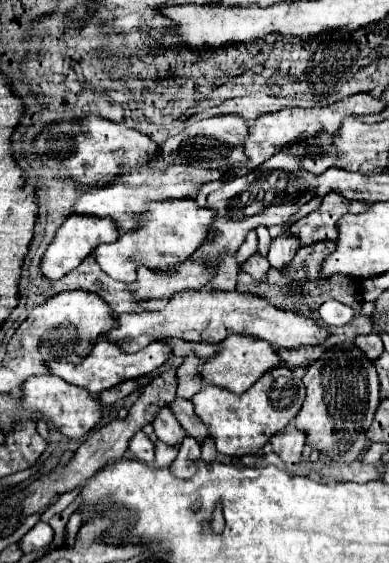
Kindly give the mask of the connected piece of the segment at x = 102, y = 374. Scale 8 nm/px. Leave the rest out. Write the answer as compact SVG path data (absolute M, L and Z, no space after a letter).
M101 339L97 341L97 345L93 347L91 355L83 359L81 365L73 365L73 363L63 363L63 361L53 361L49 363L49 371L57 377L61 377L63 381L69 381L73 385L79 385L79 387L85 387L89 389L89 393L101 393L105 389L111 389L123 381L129 381L129 379L139 379L139 377L145 377L149 373L153 373L155 369L159 369L171 355L171 347L157 341L157 343L151 343L147 345L145 349L137 351L137 353L125 353L117 347L117 343L109 343L107 339Z

